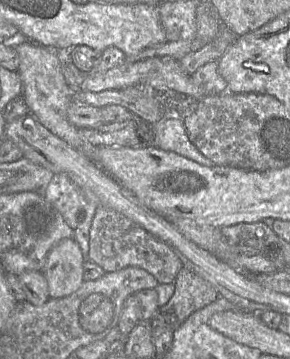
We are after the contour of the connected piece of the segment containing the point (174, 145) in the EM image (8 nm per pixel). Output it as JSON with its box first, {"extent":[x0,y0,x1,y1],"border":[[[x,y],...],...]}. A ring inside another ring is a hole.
{"extent":[152,117,215,167],"border":[[[181,117],[162,118],[152,124],[156,137],[154,147],[175,152],[203,166],[212,167],[215,165],[189,140]]]}

